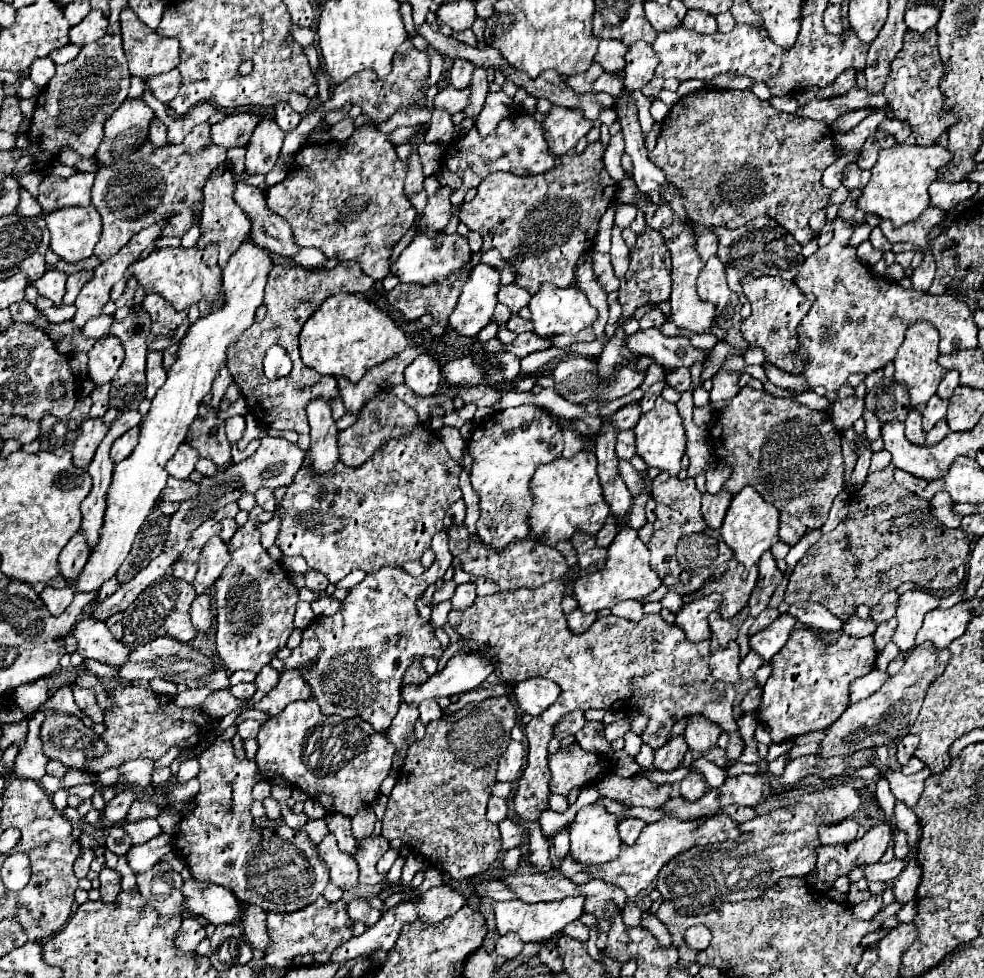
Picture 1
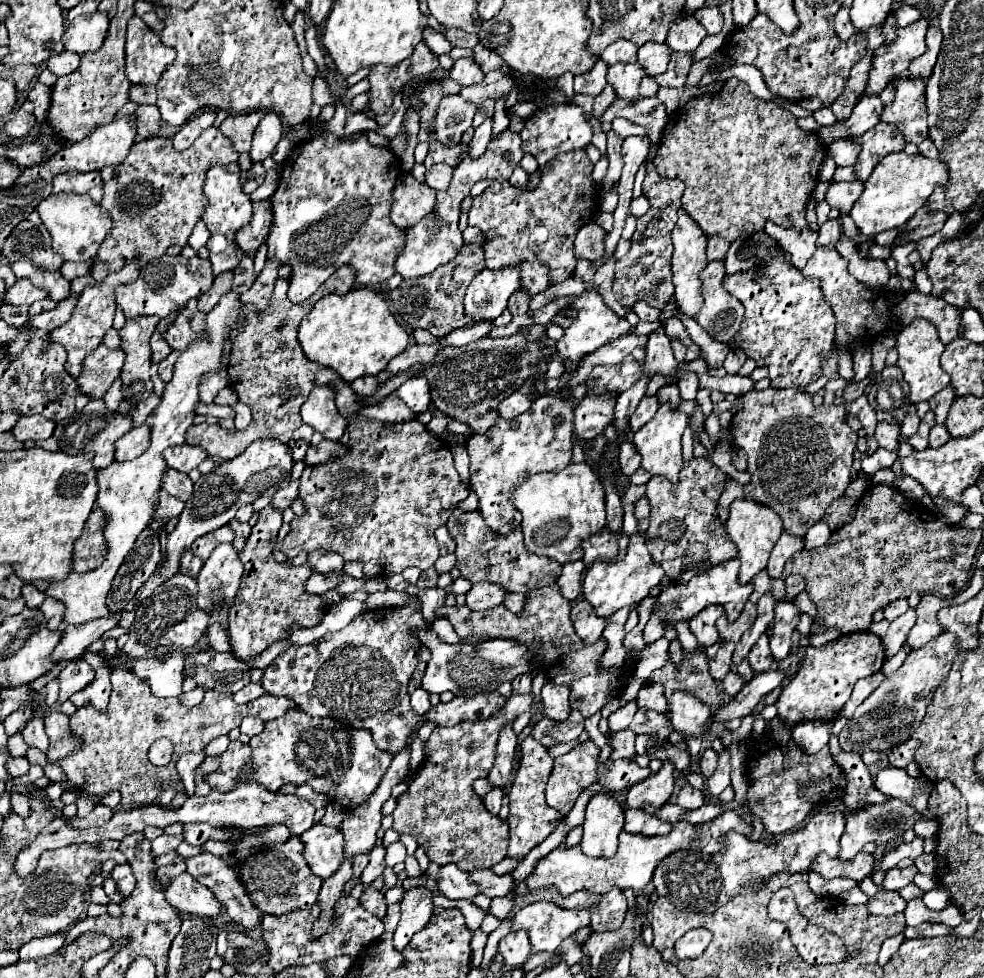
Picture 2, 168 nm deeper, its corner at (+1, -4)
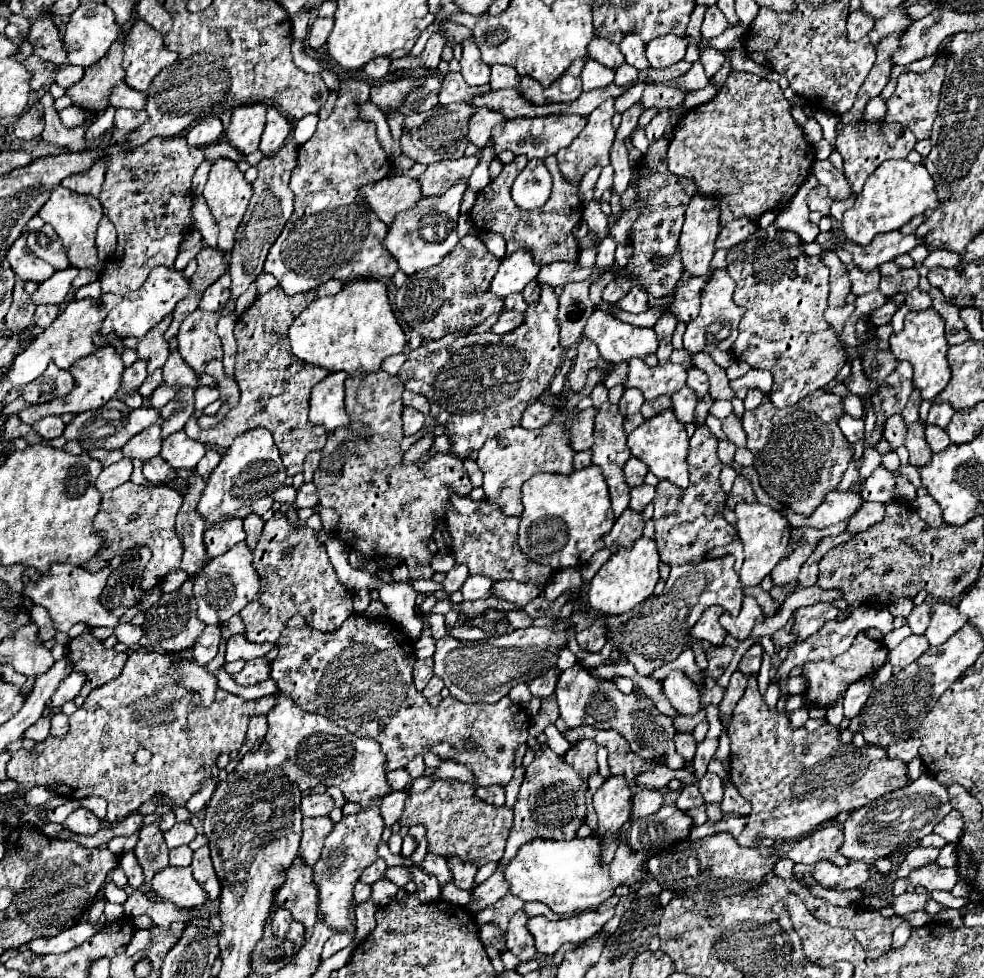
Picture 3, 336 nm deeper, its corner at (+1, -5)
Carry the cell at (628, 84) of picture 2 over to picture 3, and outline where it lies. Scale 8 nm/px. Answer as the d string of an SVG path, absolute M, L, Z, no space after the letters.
M593 37L593 41L589 43L587 51L589 51L589 57L593 57L595 61L599 61L601 65L605 65L605 67L609 67L613 71L617 71L625 63L619 47L615 43L607 41L607 39Z

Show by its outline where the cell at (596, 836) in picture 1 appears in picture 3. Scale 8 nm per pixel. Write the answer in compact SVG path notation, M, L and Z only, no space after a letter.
M623 775L609 777L593 795L593 807L597 813L597 833L593 833L599 839L605 839L609 835L615 835L621 831L621 827L629 821L631 817L631 791L627 787L627 781Z

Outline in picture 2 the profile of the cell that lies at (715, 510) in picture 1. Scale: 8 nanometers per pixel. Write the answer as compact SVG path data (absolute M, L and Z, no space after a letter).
M729 480L727 486L725 486L725 490L723 490L723 494L721 494L721 498L719 498L719 506L717 506L717 512L719 512L721 522L725 522L727 516L729 516L729 504L731 504L735 498L743 498L743 496L745 496L743 486L737 484L735 480Z

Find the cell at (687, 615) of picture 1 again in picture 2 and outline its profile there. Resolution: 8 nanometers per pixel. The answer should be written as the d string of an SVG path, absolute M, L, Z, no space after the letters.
M709 606L689 620L689 628L697 636L701 646L711 646L711 644L719 642L719 632L715 628L715 620L721 614L723 614L721 606Z

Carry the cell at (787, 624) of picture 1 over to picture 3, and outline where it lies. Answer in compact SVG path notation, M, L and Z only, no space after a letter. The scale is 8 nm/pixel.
M755 643L755 645L751 645L751 647L747 649L747 653L743 655L743 659L741 659L741 663L739 663L739 669L741 669L745 675L757 673L759 667L761 667L761 659L763 659L763 647L761 647L759 643Z

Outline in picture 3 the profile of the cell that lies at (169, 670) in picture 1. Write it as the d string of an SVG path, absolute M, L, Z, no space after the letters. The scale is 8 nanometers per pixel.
M253 659L253 661L247 661L245 667L231 675L231 679L237 683L237 685L255 685L255 683L261 683L265 679L269 679L269 663L265 659Z

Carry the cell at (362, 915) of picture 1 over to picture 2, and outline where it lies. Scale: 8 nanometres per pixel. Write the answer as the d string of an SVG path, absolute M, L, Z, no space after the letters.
M367 888L361 896L361 906L365 906L369 912L377 914L377 918L383 918L387 912L387 904L385 904L385 892L375 890L375 888Z

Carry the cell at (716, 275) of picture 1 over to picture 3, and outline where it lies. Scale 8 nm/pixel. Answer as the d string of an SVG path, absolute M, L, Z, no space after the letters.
M715 269L711 279L707 281L707 285L701 289L701 311L687 325L687 331L683 335L683 343L685 343L685 349L689 353L697 353L697 351L707 351L709 353L713 349L721 349L721 351L731 349L731 345L737 339L737 325L739 325L741 315L745 311L743 307L735 305L733 291L735 291L735 283L727 275L727 271L725 269Z

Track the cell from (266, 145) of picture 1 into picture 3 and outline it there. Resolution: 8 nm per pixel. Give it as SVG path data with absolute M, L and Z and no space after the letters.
M269 107L269 109L267 109L265 131L263 131L261 143L259 143L259 151L261 151L265 157L277 153L277 149L283 147L283 143L285 143L289 131L291 131L291 127L289 127L287 119L285 119L275 107Z

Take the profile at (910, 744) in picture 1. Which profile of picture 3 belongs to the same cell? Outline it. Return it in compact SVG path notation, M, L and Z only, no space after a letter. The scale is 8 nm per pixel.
M905 739L899 743L891 743L887 747L887 755L889 755L889 759L899 759L903 763L909 763L917 755L919 745L921 745L919 739Z

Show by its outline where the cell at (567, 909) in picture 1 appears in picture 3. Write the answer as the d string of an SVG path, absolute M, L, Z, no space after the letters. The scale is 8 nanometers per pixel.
M607 909L605 913L581 911L559 921L549 921L545 915L537 915L527 921L527 929L535 937L537 951L543 955L553 955L567 941L581 943L591 939L613 917L613 913L613 909Z

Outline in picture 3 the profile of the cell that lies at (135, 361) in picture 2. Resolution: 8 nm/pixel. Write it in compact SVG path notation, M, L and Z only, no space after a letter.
M171 315L161 319L161 323L157 323L157 327L149 329L137 343L137 357L147 361L147 373L149 375L157 367L163 367L167 357L169 357L169 345L163 339L163 333L167 331L169 323L171 323Z

